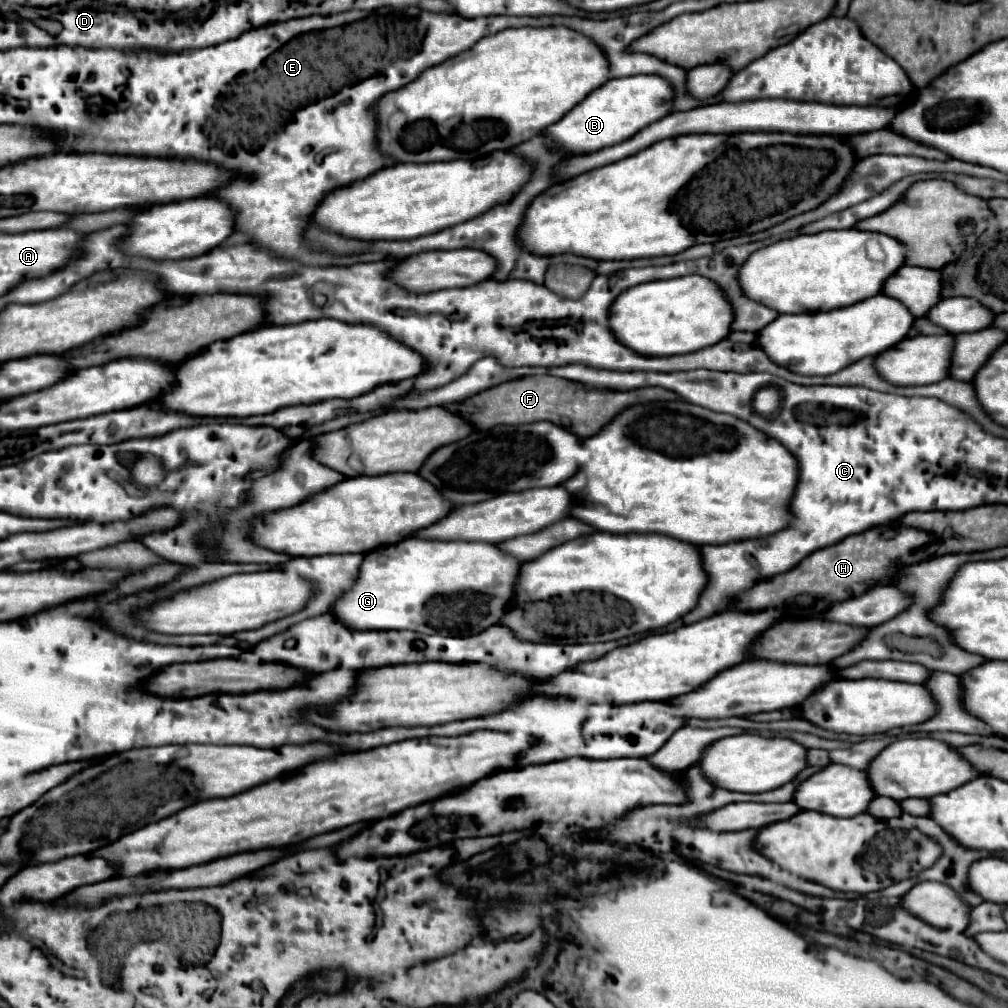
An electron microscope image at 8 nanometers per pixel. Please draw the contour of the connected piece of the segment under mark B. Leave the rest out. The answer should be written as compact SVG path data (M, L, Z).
M634 75L610 79L608 85L592 91L582 103L578 103L568 115L564 115L556 125L544 129L552 149L566 153L594 153L606 145L618 145L628 137L634 137L636 131L650 125L650 121L660 121L672 113L674 89L672 83L658 75Z

